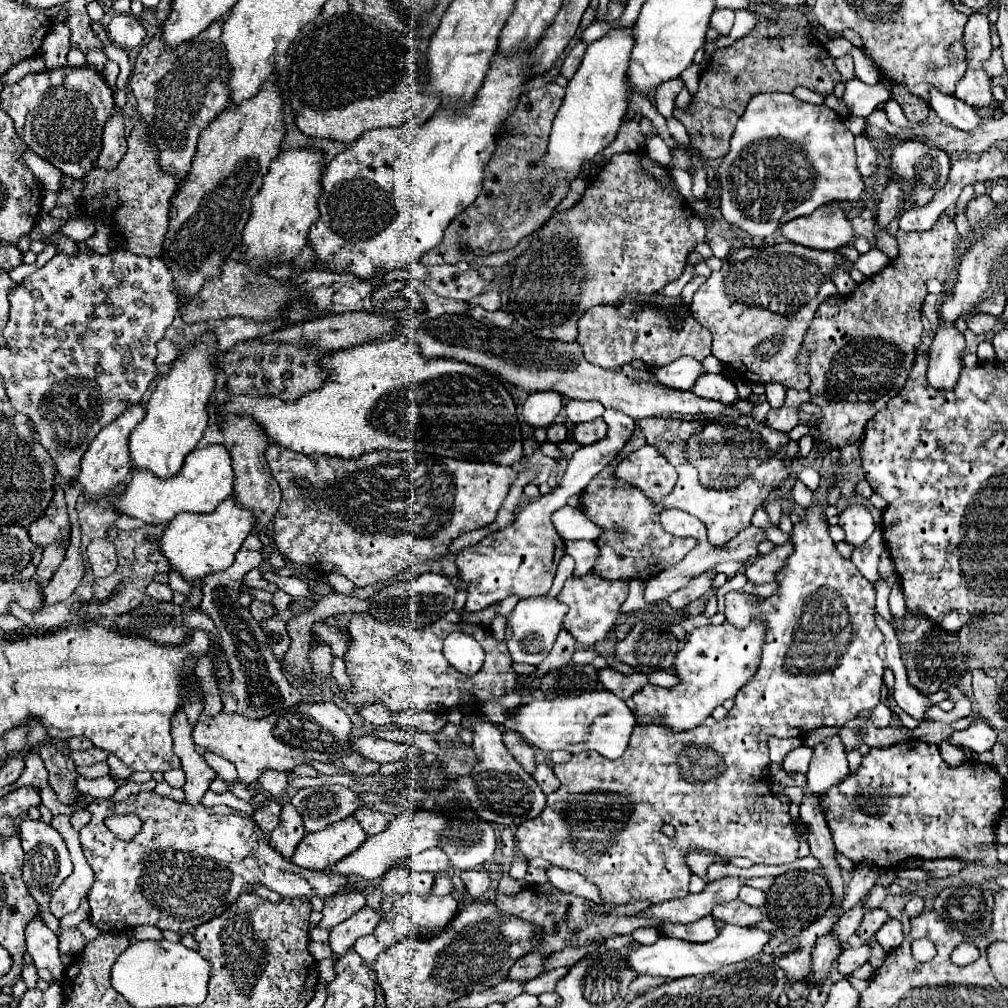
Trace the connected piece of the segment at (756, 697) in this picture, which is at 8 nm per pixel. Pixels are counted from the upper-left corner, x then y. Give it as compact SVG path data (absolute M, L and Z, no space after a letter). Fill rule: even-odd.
M813 502L809 508L805 508L805 520L799 520L793 530L791 530L791 538L795 544L795 552L787 558L785 566L775 574L775 584L777 584L777 592L769 598L751 598L753 594L747 592L729 592L725 594L725 616L727 622L733 624L735 628L745 628L749 622L759 620L763 622L765 628L765 644L763 644L763 656L757 668L757 674L751 678L751 682L747 682L747 686L743 686L743 690L739 690L739 694L735 696L735 706L727 712L727 716L721 722L711 722L707 718L707 722L703 722L703 726L697 726L691 732L683 732L683 734L671 734L671 730L663 730L663 726L635 726L629 746L625 750L625 754L617 760L609 760L599 756L597 752L581 752L571 756L569 762L565 764L555 764L553 772L555 776L561 780L559 790L551 792L547 796L547 804L543 808L543 812L533 818L533 820L525 820L523 824L517 826L515 832L515 842L517 842L517 852L531 860L531 858L543 858L547 860L551 866L559 866L559 868L569 868L579 872L583 878L587 878L589 882L593 882L599 888L601 900L605 904L629 904L635 900L649 900L651 904L659 904L665 900L673 900L673 898L685 898L689 896L689 880L693 876L689 864L687 864L687 854L689 852L711 852L713 856L717 856L723 862L729 862L737 856L749 858L755 864L769 864L769 866L781 866L781 864L791 864L795 862L797 850L799 850L799 840L795 838L793 830L791 830L791 816L789 816L789 806L779 802L775 798L775 794L771 794L771 778L763 772L769 766L769 748L767 748L767 740L771 736L775 738L791 738L791 736L805 736L807 732L821 728L821 726L845 726L849 720L857 718L859 712L863 710L873 710L879 702L879 692L883 686L883 670L885 670L885 662L883 658L877 656L877 648L883 644L883 634L875 624L875 586L861 576L861 572L857 570L857 566L853 562L847 562L835 548L831 536L829 536L829 522L827 516L823 512L825 508L819 502ZM661 824L671 824L675 828L675 836L669 838L661 832Z

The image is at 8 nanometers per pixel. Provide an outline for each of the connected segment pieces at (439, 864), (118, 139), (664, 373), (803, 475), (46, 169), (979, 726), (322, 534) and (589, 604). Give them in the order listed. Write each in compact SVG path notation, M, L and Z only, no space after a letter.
M431 848L431 850L425 850L417 856L411 856L407 860L407 866L415 872L433 872L433 874L443 872L443 870L449 868L447 866L447 856L439 848Z
M115 110L103 130L103 150L99 154L97 166L101 168L115 168L117 162L123 158L125 150L127 150L127 142L125 142L125 112L123 110Z
M679 358L663 368L651 368L657 382L673 390L691 390L695 380L703 374L703 366L693 358Z
M803 466L801 468L801 472L799 472L799 480L807 486L807 488L811 488L813 492L819 488L819 484L821 484L821 476L819 476L819 472L813 468L813 466Z
M29 150L23 154L23 162L33 170L35 180L41 189L53 190L53 192L61 190L61 172L51 162L47 162L45 158L41 158Z
M979 720L979 722L971 724L971 726L965 728L965 730L953 732L953 734L947 738L947 742L955 744L955 746L959 746L959 748L961 748L961 746L967 746L967 748L971 748L971 750L975 750L975 752L989 752L989 750L993 748L993 744L997 742L997 734L995 734L995 730L993 730L987 722Z
M271 444L267 448L267 462L269 468L275 476L275 480L281 486L281 504L279 510L275 514L275 522L273 522L273 540L279 548L279 552L289 558L295 564L305 564L311 568L321 570L323 574L331 574L331 572L339 572L345 578L349 578L353 584L357 586L369 586L369 584L379 584L379 582L389 582L393 576L397 576L399 572L423 564L427 560L433 560L441 554L447 552L447 546L451 544L451 540L455 540L457 536L461 536L463 532L469 530L477 530L483 526L489 526L495 518L497 512L501 508L501 504L507 498L509 486L515 480L517 472L513 468L505 468L505 466L491 466L491 464L483 464L483 462L465 462L465 460L451 460L451 458L439 458L433 454L425 454L425 452L389 452L389 450L379 450L379 452L369 452L363 454L355 460L343 460L343 458L335 458L335 456L323 456L323 454L313 454L313 456L303 456L299 452L291 452L283 446Z
M585 574L581 578L569 578L557 596L563 604L569 606L569 612L563 620L563 628L583 646L593 646L595 642L601 642L617 622L619 608L625 602L627 594L629 594L627 582L607 582L595 578L593 574Z

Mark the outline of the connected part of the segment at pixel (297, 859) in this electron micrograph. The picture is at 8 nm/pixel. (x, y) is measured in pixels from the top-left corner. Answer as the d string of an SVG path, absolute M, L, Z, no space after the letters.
M355 816L339 820L325 830L307 834L299 848L295 850L291 862L301 868L323 870L337 862L337 858L345 858L353 850L357 850L367 840L365 830L359 826Z

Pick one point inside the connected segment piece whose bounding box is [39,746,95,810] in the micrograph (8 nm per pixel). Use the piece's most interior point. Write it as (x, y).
(63, 774)

